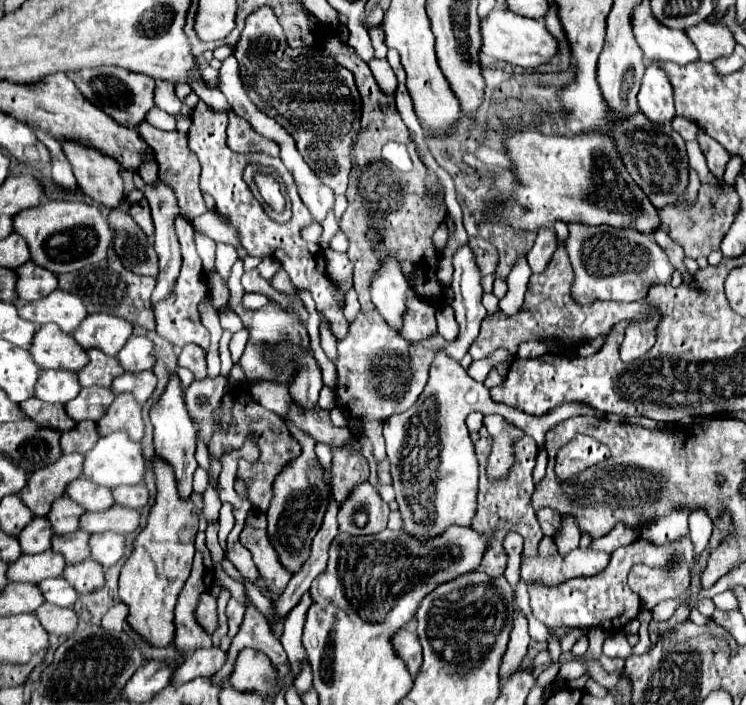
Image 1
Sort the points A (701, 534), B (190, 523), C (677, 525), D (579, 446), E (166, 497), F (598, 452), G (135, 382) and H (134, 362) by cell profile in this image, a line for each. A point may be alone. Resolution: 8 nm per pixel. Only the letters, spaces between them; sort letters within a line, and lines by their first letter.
A
B E
C
D F
G
H

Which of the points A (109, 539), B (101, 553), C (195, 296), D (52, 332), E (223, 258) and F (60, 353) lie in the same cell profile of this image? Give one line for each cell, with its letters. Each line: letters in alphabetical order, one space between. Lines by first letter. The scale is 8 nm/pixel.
A B
C
D F
E

